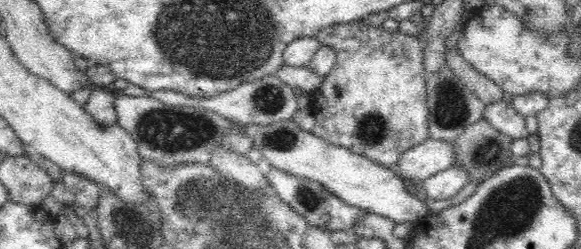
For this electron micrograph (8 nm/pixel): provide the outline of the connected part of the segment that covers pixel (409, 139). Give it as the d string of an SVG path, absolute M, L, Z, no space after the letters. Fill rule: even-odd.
M358 20L324 28L316 39L321 46L334 49L336 60L330 74L321 82L311 106L317 121L312 131L315 136L388 168L394 168L402 154L429 139L426 72L420 40L398 33L394 28L393 23L370 27Z

